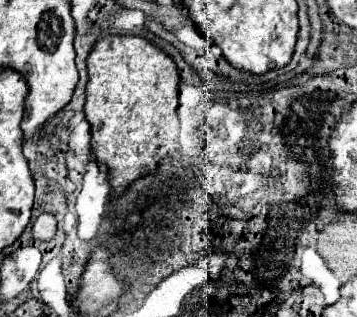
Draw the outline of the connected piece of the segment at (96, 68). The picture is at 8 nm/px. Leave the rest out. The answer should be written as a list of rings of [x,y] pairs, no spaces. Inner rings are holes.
[[[106,35],[96,41],[88,55],[88,85],[84,113],[92,125],[92,151],[98,161],[110,169],[110,185],[114,193],[122,193],[128,183],[154,171],[154,167],[178,149],[178,69],[172,57],[140,35]]]

